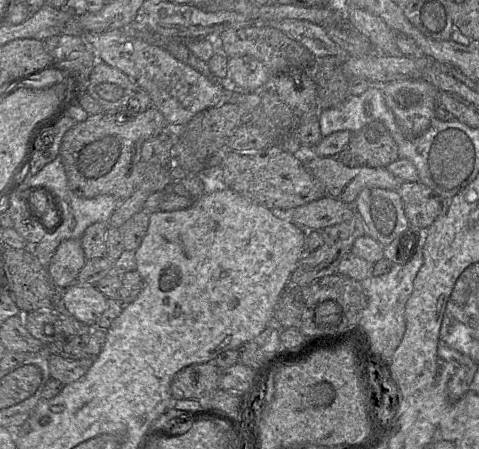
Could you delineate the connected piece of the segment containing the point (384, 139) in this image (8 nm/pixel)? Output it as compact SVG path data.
M372 121L353 133L351 140L336 157L349 167L380 168L399 159L399 152L387 127L380 121Z

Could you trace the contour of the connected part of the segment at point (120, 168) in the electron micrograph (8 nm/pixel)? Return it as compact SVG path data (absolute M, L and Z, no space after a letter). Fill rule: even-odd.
M151 106L144 112L141 113L126 113L127 110L102 110L98 114L89 115L85 121L77 122L72 128L70 128L62 138L62 143L59 149L59 155L66 173L68 186L70 190L77 196L82 198L94 198L100 195L110 195L117 201L125 201L128 199L136 188L139 186L143 179L143 160L141 157L142 144L156 137L160 132L168 125L163 114L154 106Z

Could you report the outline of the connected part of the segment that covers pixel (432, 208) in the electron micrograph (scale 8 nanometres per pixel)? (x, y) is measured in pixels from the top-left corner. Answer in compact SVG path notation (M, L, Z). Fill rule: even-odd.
M402 182L396 192L401 197L410 228L426 230L448 210L450 199L436 194L420 182Z

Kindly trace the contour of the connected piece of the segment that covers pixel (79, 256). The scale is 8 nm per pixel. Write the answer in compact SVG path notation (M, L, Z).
M80 239L62 241L47 267L54 285L63 291L76 282L77 275L86 260Z

